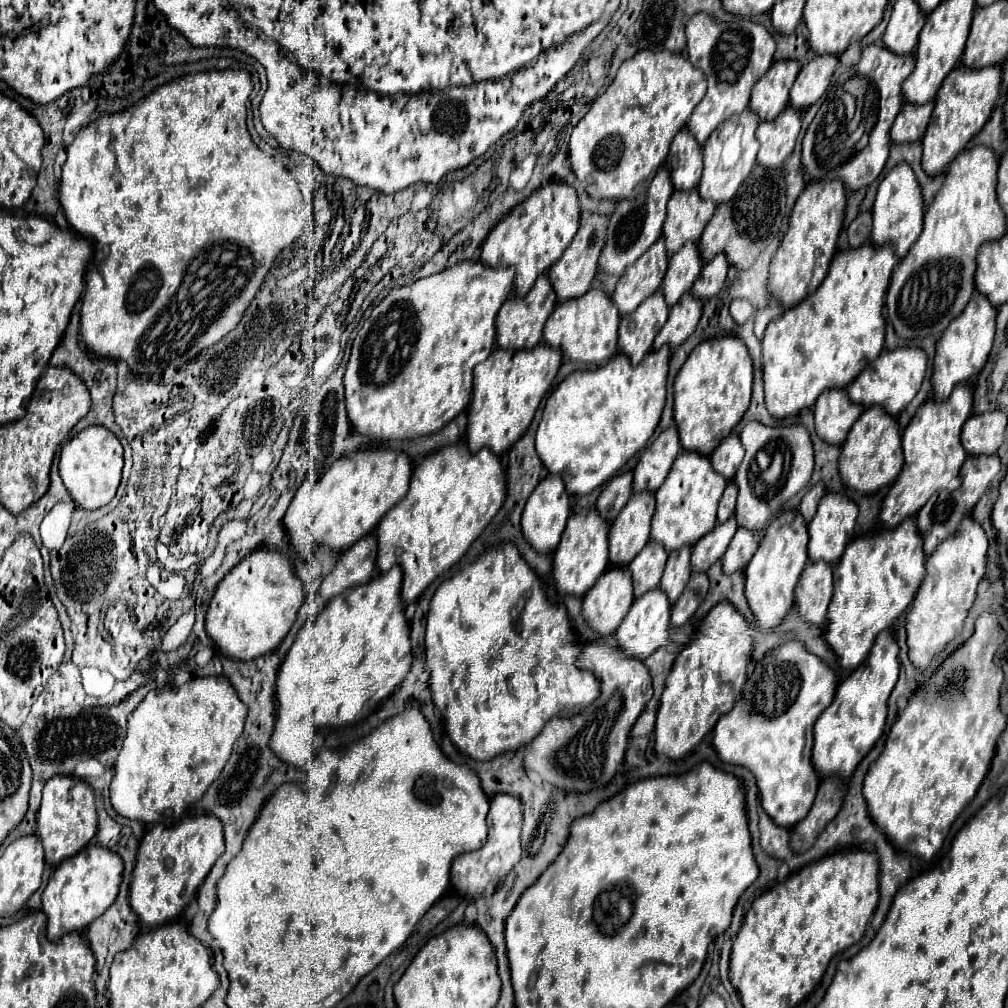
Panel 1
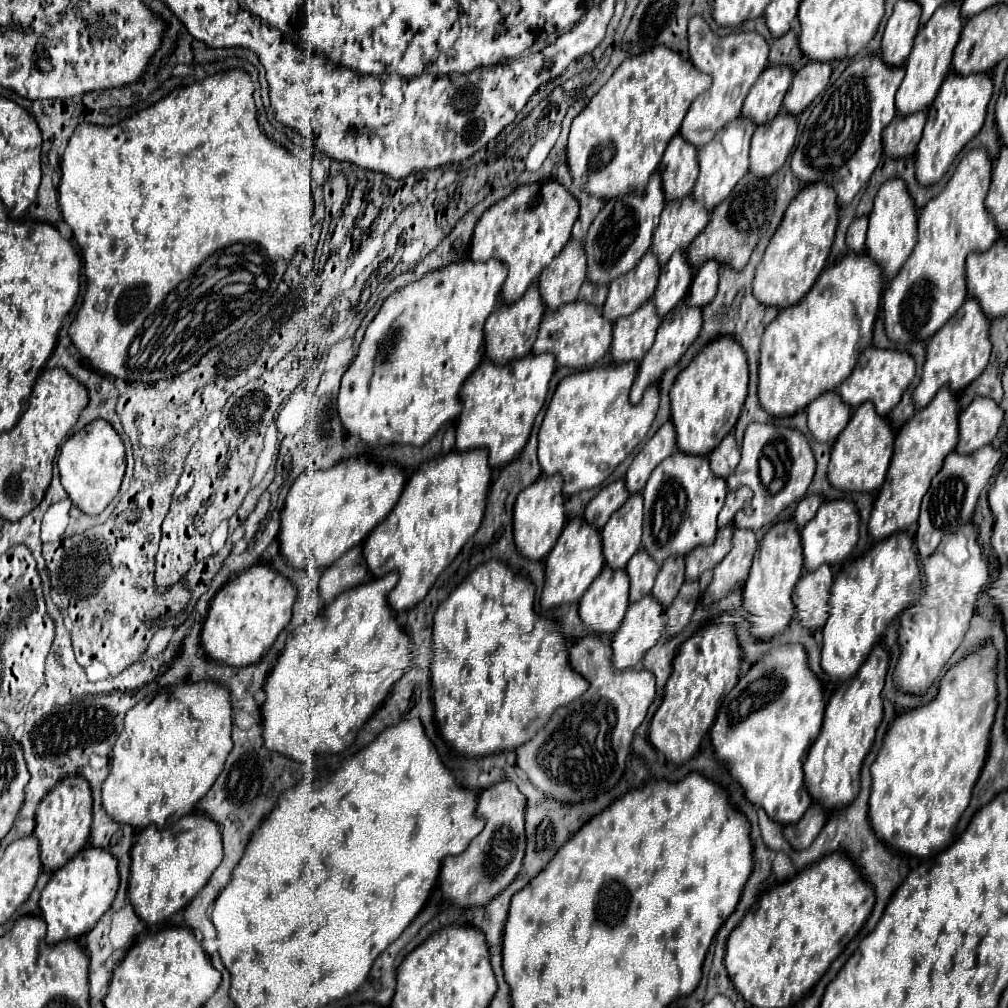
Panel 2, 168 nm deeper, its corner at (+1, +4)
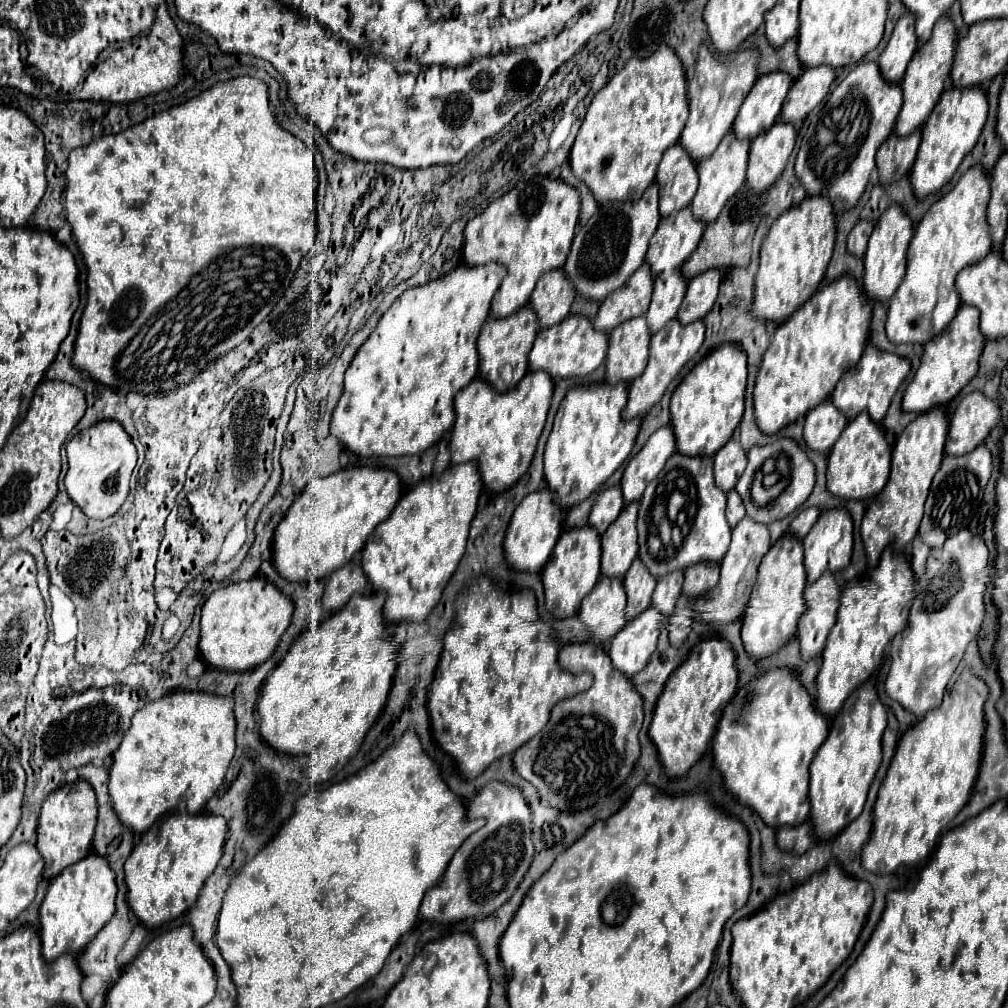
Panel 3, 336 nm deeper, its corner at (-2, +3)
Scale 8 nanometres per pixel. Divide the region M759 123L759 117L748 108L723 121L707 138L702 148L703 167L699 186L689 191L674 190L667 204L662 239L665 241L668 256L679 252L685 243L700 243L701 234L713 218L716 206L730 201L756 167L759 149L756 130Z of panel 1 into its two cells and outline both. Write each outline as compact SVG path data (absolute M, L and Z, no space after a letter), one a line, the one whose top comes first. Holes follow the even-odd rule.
M748 108L723 121L712 131L702 148L702 176L696 188L700 199L712 201L719 206L733 198L739 186L756 167L756 155L759 149L756 130L759 123L759 117Z
M698 189L689 191L674 190L667 204L667 214L662 228L662 239L665 241L668 256L679 252L685 243L700 243L701 234L706 230L710 219L716 211L716 204L712 201L700 199Z

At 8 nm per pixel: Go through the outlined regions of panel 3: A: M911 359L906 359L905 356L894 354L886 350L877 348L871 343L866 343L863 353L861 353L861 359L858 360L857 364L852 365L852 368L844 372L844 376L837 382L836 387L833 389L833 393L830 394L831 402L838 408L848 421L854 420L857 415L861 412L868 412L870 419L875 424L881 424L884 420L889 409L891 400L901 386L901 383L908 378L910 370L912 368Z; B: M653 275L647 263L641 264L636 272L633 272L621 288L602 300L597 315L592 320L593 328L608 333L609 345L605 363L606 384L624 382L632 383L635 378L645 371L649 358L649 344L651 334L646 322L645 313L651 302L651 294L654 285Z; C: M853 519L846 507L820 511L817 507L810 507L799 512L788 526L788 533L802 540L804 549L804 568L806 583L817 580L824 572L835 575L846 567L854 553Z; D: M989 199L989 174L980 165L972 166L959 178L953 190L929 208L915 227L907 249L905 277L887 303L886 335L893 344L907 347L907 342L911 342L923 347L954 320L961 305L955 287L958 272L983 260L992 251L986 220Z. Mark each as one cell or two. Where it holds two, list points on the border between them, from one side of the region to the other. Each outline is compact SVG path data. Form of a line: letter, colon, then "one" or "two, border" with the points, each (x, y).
A: one
B: two, border (644, 315), (627, 319), (608, 333)
C: two, border (820, 511), (814, 524), (802, 539)
D: one

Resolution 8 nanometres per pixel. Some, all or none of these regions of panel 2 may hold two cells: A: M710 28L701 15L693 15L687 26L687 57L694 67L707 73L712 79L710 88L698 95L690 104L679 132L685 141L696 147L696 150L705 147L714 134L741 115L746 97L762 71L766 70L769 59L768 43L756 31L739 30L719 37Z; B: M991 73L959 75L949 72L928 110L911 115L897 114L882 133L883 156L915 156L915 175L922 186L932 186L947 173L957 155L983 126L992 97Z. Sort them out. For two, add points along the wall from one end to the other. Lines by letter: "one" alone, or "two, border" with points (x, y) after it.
A: one
B: two, border (927, 110), (926, 120), (914, 152), (915, 155)

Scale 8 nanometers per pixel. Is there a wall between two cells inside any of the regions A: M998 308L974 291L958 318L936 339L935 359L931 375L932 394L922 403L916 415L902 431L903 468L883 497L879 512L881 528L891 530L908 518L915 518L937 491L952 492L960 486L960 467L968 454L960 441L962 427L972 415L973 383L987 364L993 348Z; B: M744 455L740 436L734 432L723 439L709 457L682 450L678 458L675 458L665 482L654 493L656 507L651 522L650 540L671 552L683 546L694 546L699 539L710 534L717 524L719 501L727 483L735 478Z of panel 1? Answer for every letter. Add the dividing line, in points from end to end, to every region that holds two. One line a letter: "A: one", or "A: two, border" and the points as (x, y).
A: two, border (970, 383), (965, 381), (959, 382), (941, 401), (936, 401), (930, 397)
B: two, border (708, 457), (712, 468), (727, 482)

